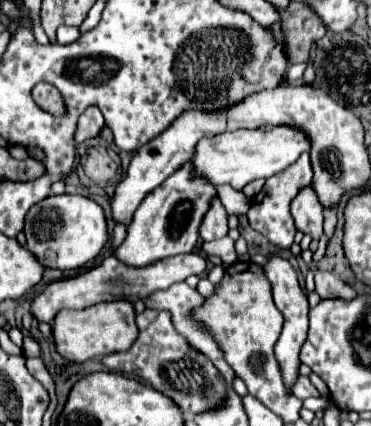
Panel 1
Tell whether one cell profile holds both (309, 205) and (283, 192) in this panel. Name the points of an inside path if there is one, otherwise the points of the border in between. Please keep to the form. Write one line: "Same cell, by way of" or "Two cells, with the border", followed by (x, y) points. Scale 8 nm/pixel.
Two cells, with the border (297, 230), (291, 214), (291, 204), (294, 200), (294, 197), (298, 195), (298, 193), (304, 187), (310, 186)

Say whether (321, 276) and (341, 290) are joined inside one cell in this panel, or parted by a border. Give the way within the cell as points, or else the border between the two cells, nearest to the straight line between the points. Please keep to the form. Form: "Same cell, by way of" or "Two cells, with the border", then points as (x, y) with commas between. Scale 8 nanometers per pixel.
Same cell, by way of (332, 281)

